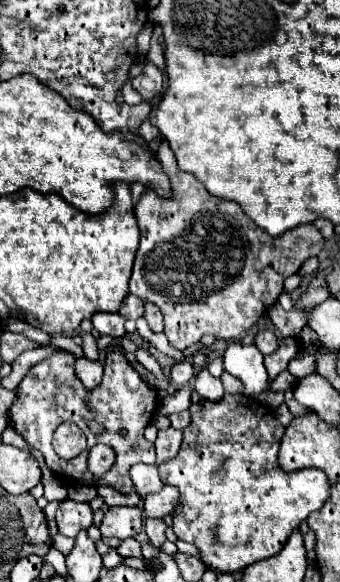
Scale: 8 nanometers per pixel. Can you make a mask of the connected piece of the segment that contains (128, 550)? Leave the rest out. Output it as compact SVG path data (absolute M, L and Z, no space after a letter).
M128 538L128 540L122 540L122 544L116 548L118 554L122 558L126 556L136 556L136 558L142 558L142 552L140 552L140 542L134 540L134 538Z

